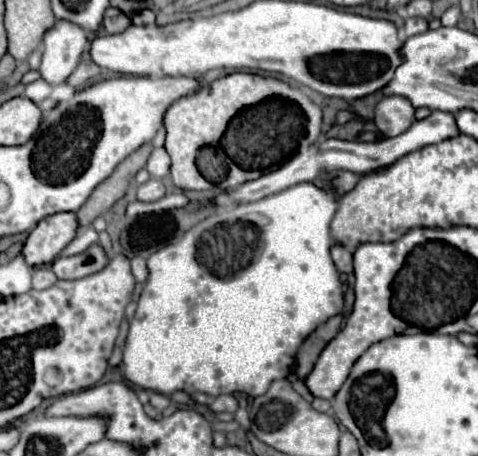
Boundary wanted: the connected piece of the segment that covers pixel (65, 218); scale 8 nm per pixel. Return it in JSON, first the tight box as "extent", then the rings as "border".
{"extent":[23,212,79,266],"border":[[[73,212],[53,214],[43,218],[29,234],[23,256],[29,266],[49,264],[77,234],[79,224]]]}

